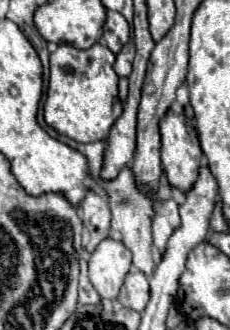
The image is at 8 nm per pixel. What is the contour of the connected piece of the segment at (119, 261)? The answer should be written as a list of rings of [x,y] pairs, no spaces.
[[[111,238],[103,240],[89,260],[89,278],[101,298],[117,300],[121,290],[121,282],[125,282],[125,274],[131,268],[129,250]]]

